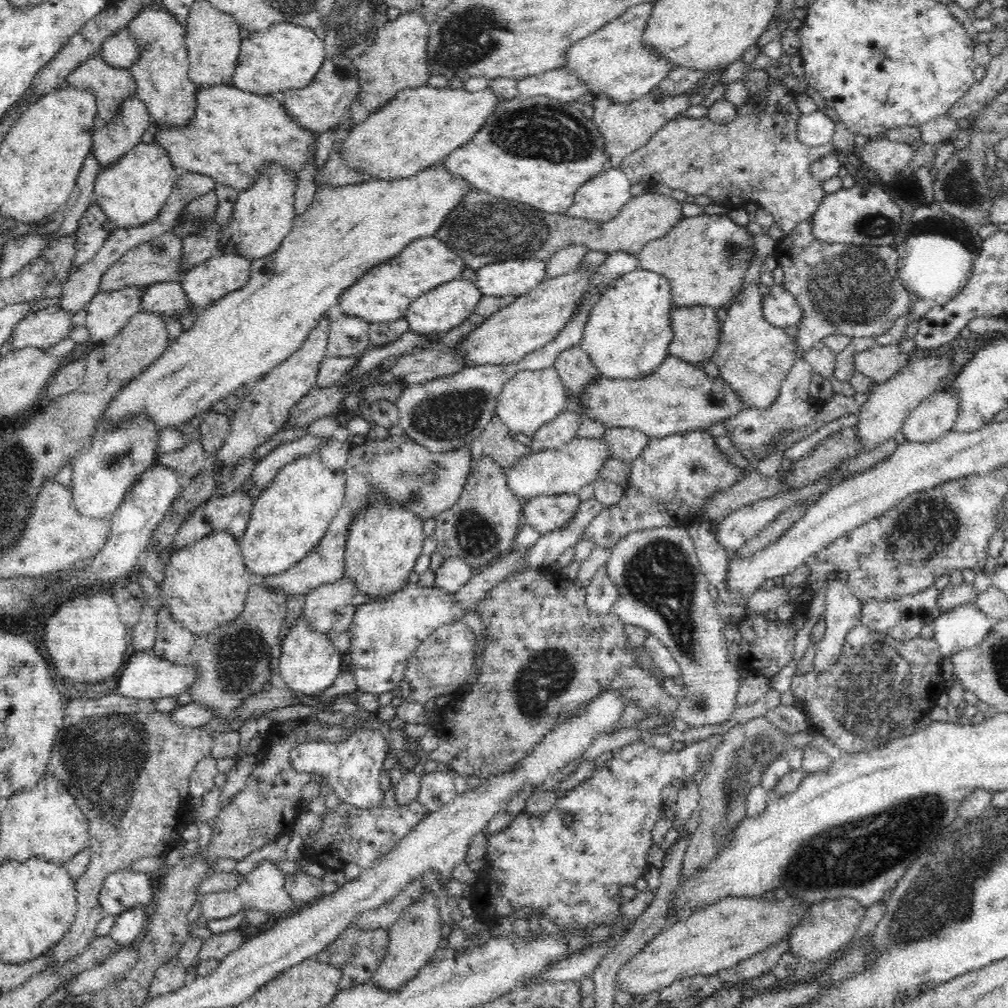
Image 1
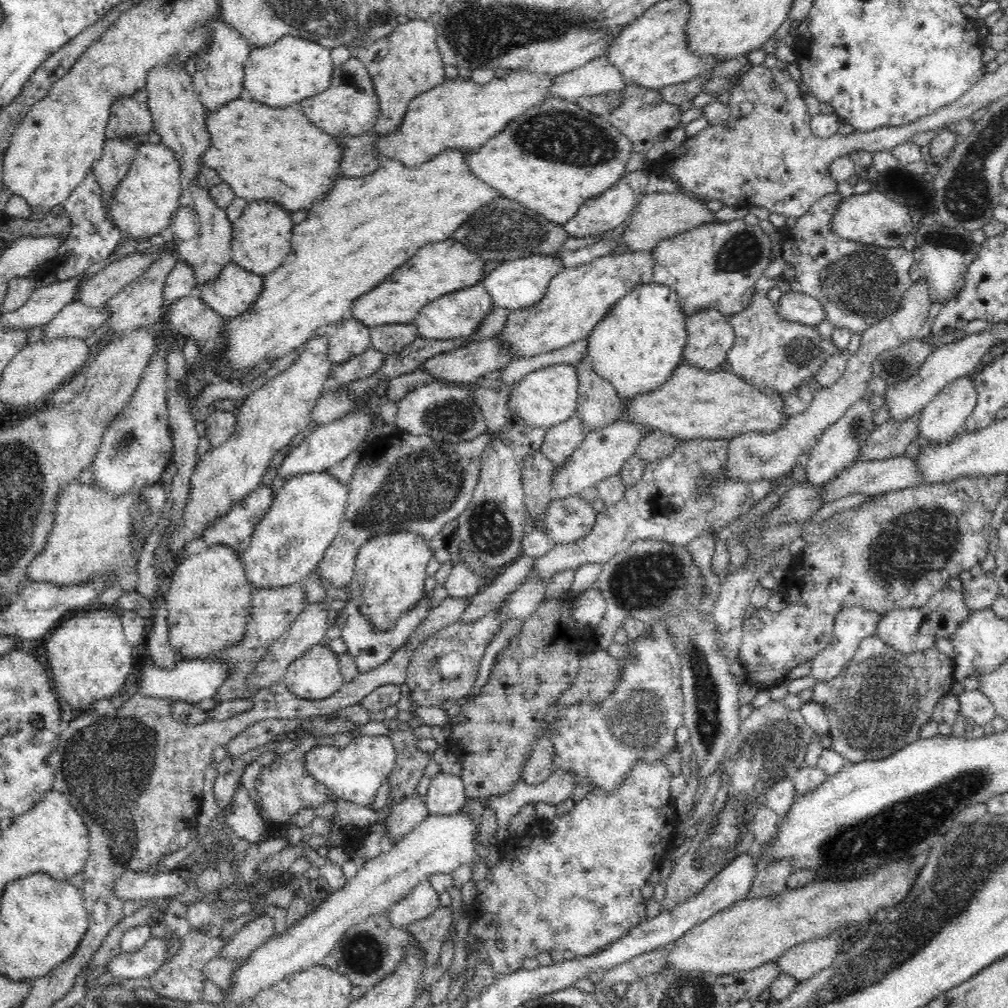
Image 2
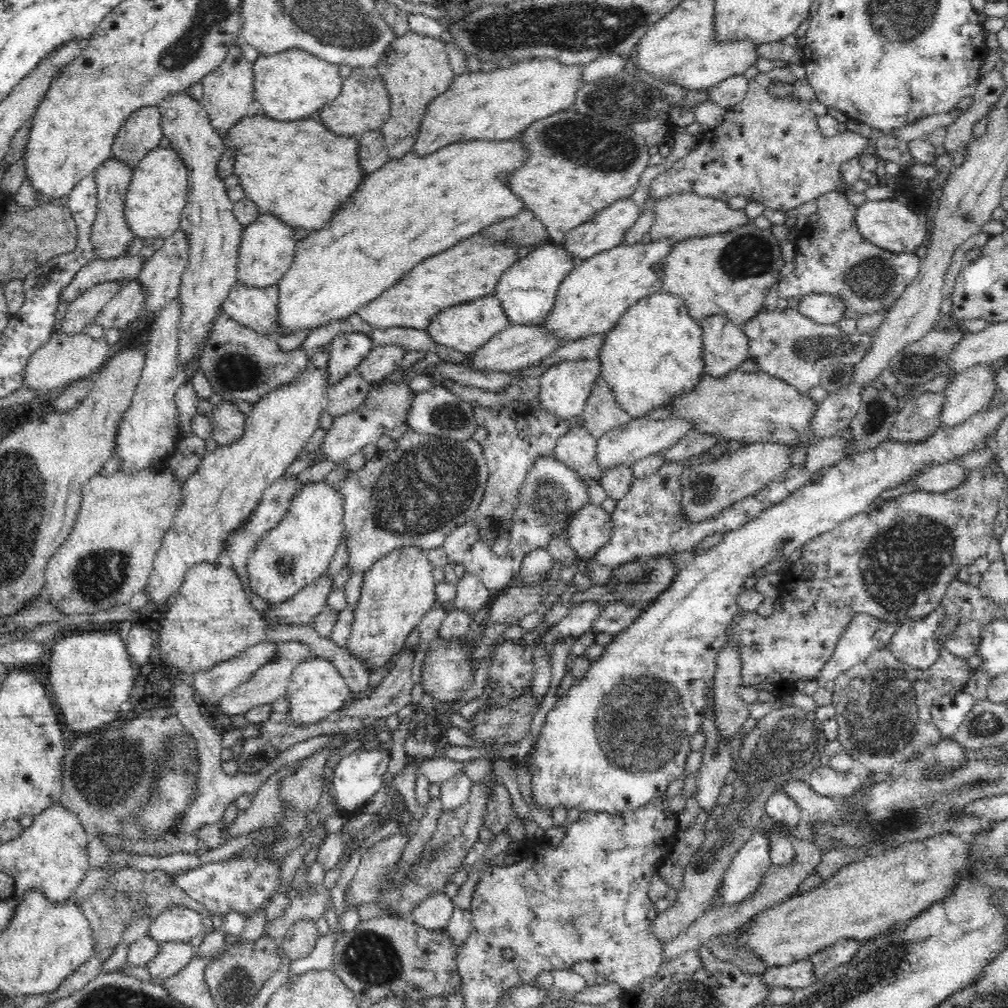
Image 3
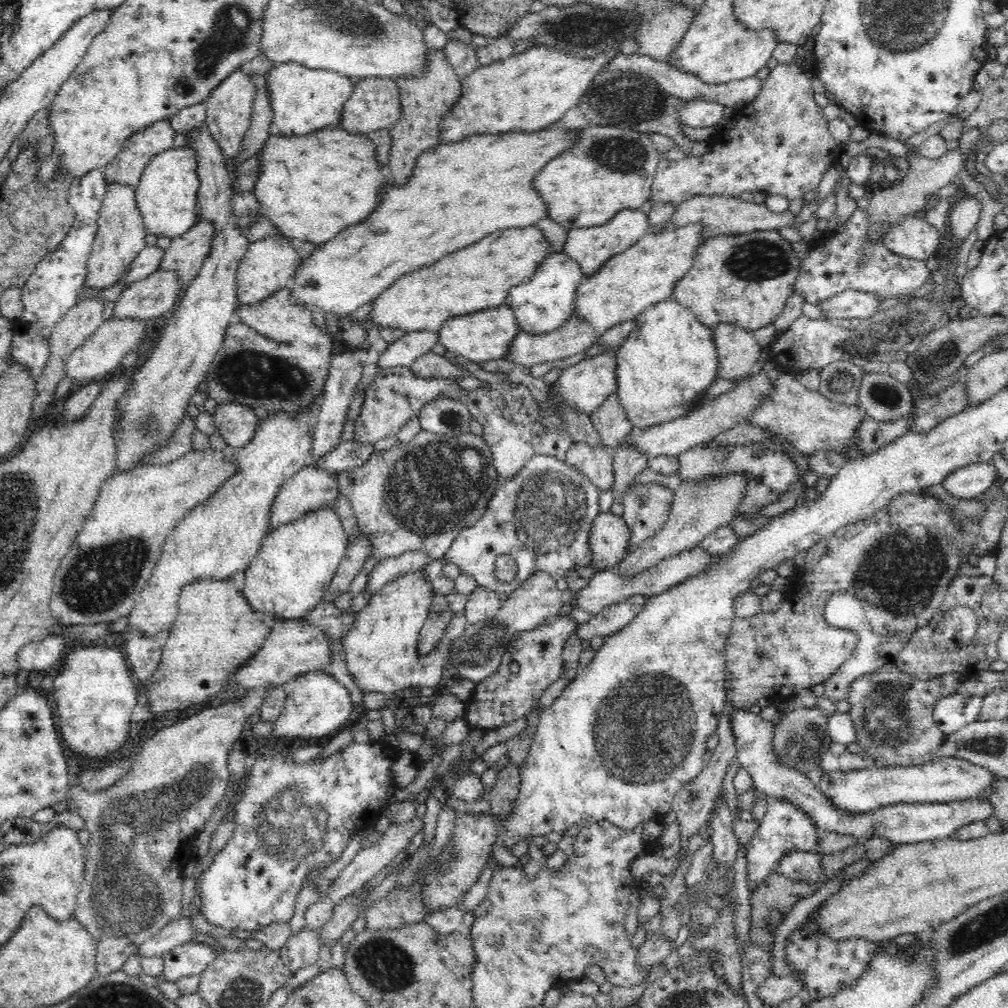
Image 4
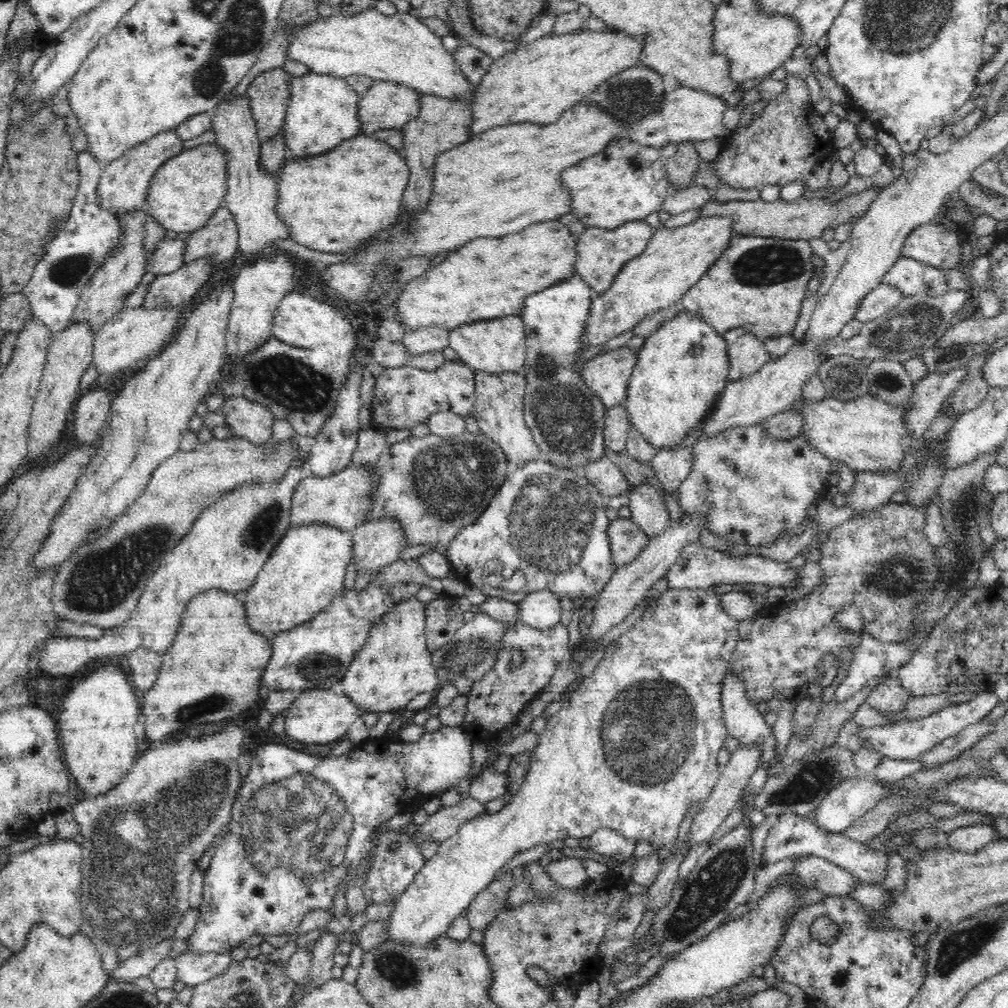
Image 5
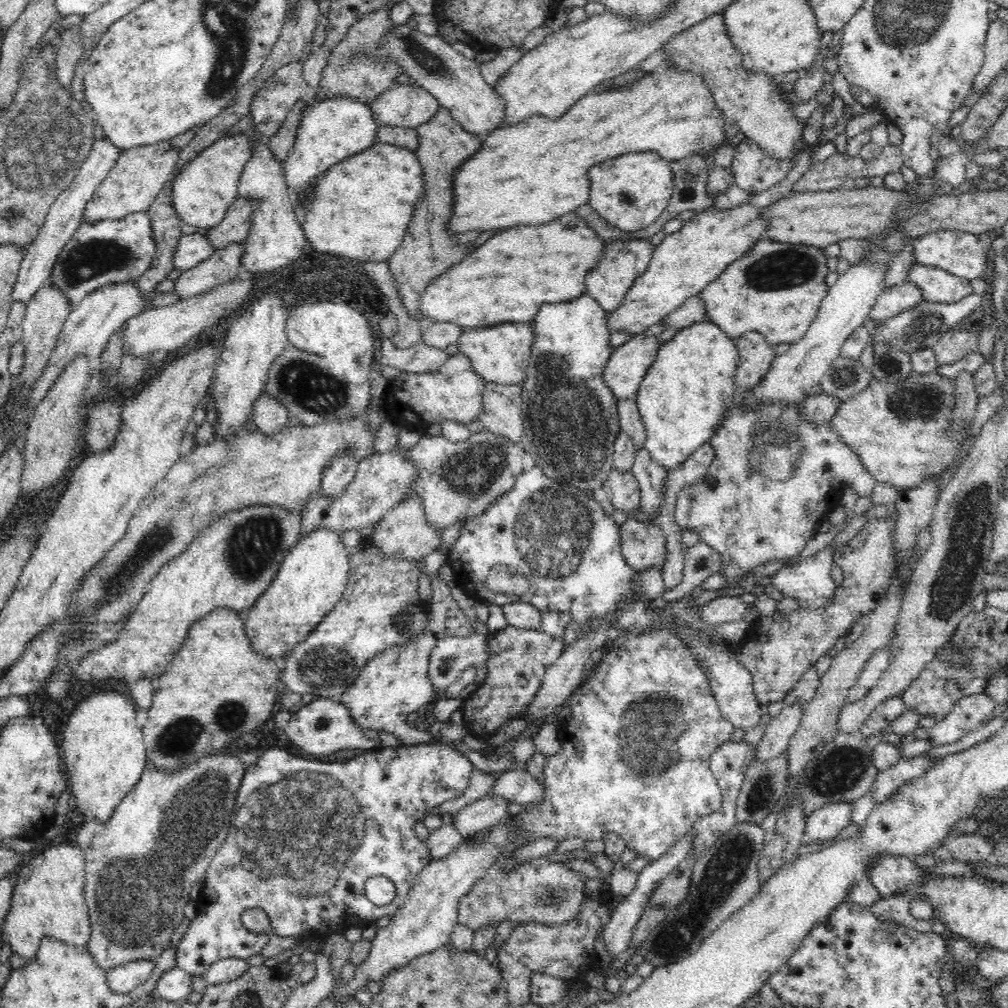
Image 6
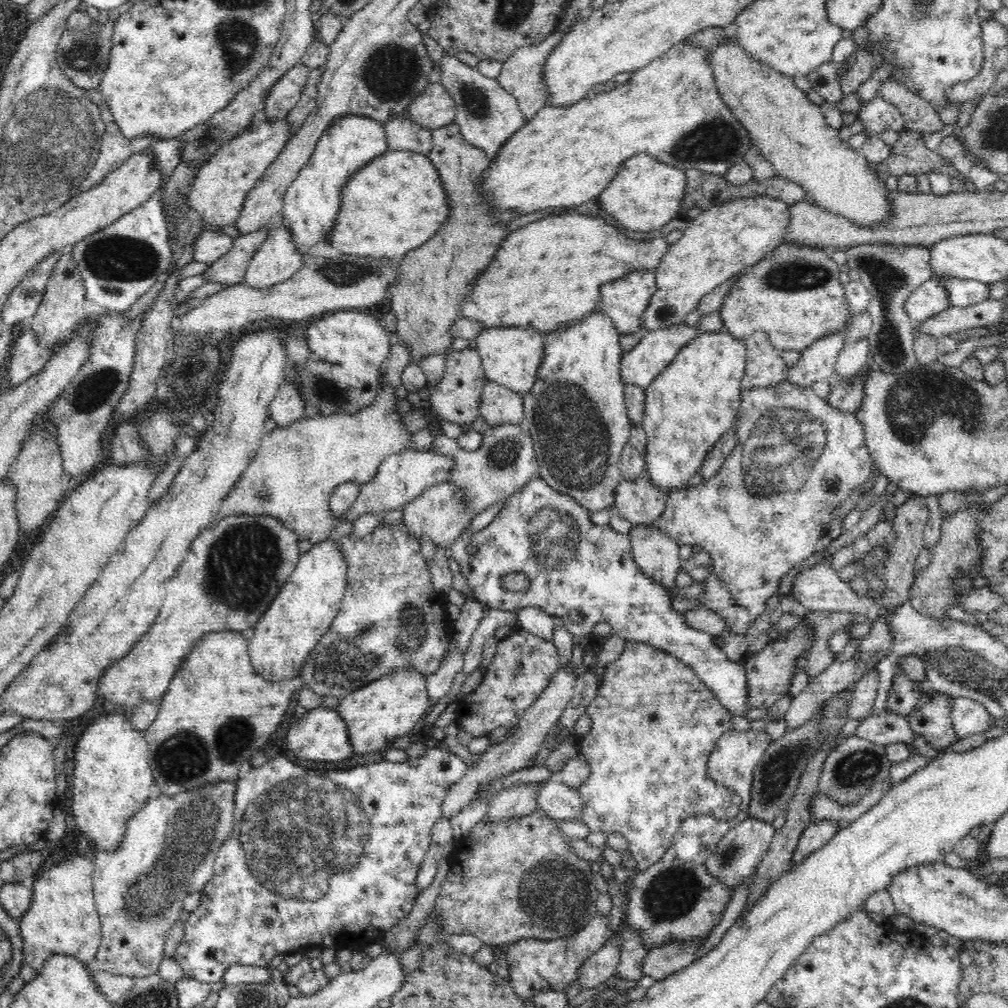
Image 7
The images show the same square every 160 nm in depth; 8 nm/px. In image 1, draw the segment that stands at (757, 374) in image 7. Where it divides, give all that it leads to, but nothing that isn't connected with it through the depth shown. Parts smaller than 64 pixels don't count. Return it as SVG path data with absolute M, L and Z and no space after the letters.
M673 304L670 314L674 336L668 345L668 354L701 366L702 362L709 360L720 344L722 322L717 319L715 309L704 305L676 307Z

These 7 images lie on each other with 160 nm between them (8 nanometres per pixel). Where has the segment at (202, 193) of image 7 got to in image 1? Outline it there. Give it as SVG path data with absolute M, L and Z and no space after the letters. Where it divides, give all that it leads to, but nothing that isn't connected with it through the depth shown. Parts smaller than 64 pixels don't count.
M140 142L111 165L100 167L100 172L95 176L92 200L100 206L108 220L118 228L143 225L145 222L153 221L159 215L159 210L173 191L178 176L179 171L172 164L168 153L160 145L154 142Z

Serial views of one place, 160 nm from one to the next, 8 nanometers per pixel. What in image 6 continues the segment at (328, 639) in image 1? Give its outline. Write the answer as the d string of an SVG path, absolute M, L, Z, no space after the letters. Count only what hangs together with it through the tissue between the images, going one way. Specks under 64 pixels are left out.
M326 697L312 699L308 704L299 708L292 714L285 728L291 744L298 746L300 750L304 750L304 753L317 757L329 756L344 750L344 748L361 748L372 751L380 747L380 742L366 738L361 729L352 719L350 709L347 706L344 706L342 702L334 702L334 699Z

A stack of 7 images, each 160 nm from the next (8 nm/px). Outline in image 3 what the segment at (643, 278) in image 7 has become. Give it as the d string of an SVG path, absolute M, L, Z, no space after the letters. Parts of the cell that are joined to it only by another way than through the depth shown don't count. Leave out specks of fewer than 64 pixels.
M622 197L599 210L590 221L568 231L562 245L582 260L614 248L622 244L626 230L637 221L638 210L631 197Z

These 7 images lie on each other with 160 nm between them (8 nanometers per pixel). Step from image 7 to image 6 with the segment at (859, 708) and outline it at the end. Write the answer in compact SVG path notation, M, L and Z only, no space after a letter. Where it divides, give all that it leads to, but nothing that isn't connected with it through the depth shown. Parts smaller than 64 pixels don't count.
M881 648L866 661L856 682L849 688L848 703L858 701L878 682L882 673L888 668L890 656L888 648Z

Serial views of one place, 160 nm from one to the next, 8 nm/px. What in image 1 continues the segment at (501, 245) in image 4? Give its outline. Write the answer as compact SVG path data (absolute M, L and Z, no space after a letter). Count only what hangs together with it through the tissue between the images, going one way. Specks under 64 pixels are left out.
M418 238L402 250L400 256L382 262L368 270L368 274L356 279L354 286L346 289L339 298L344 314L361 318L369 323L390 322L404 317L408 305L421 294L445 282L462 278L466 263L438 238Z

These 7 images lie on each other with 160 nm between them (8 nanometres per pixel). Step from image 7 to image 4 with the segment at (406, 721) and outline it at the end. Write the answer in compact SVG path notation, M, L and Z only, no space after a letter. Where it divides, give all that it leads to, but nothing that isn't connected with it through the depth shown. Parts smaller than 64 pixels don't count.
M424 569L412 571L387 582L370 597L365 608L358 612L356 624L341 642L346 668L361 690L382 693L391 699L406 699L412 686L433 688L440 684L450 646L458 636L464 634L468 625L464 613L454 613L439 644L427 656L420 656L417 653L417 642L420 631L431 614L434 594L430 582L424 579Z

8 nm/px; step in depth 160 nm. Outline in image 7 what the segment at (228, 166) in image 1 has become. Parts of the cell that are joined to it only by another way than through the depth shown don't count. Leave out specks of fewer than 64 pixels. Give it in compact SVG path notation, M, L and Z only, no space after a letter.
M411 150L391 151L367 162L358 169L341 188L342 204L334 226L327 236L327 243L338 248L340 253L370 258L392 258L399 260L407 252L422 246L448 218L448 199L441 177L432 161L424 153Z

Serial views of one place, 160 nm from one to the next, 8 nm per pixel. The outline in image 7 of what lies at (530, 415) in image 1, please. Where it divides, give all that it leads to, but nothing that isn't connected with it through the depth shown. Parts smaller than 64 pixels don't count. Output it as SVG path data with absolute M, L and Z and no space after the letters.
M684 322L667 329L645 331L636 346L623 352L620 363L622 382L626 385L633 384L645 389L673 361L680 349L700 333L701 331L695 329L695 326L685 325Z

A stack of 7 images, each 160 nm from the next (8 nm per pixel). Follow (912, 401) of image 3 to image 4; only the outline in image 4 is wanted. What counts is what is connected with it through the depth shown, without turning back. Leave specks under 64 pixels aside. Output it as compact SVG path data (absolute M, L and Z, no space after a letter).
M958 381L944 391L918 401L909 430L912 433L924 434L948 417L964 411L968 406L966 385Z

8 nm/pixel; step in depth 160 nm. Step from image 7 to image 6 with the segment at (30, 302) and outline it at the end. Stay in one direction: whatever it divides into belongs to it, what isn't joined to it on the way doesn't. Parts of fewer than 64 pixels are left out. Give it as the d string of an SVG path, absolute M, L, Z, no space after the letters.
M106 137L96 140L92 145L92 150L78 169L72 184L58 195L58 198L50 207L43 225L39 228L39 233L29 244L27 253L23 256L17 281L13 288L13 301L20 301L27 304L27 302L32 300L36 292L38 292L38 289L44 286L46 282L49 282L50 274L52 274L52 270L56 266L56 259L59 257L60 252L63 251L64 245L72 238L76 230L78 230L88 201L92 198L100 183L106 178L107 172L114 166L114 163L118 160L122 152L122 150L116 148Z

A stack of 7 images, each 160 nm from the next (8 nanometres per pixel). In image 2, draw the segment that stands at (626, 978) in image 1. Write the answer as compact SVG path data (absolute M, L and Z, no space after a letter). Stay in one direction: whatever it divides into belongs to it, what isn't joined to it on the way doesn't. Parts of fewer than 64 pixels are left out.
M904 858L900 862L886 862L884 866L860 874L860 878L838 880L838 882L814 881L795 889L786 889L772 897L748 898L734 902L730 908L715 912L707 921L699 922L684 936L677 938L672 950L666 956L666 971L698 970L712 975L735 974L741 971L754 970L766 962L778 961L786 950L801 942L811 941L816 937L829 935L832 931L847 931L852 936L866 923L874 921L876 910L897 905L908 896L917 872L921 858Z

